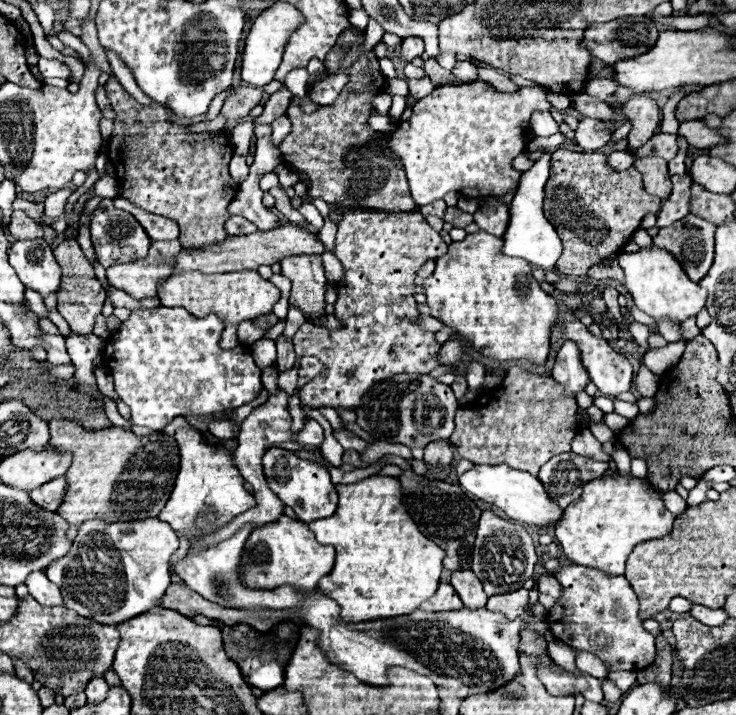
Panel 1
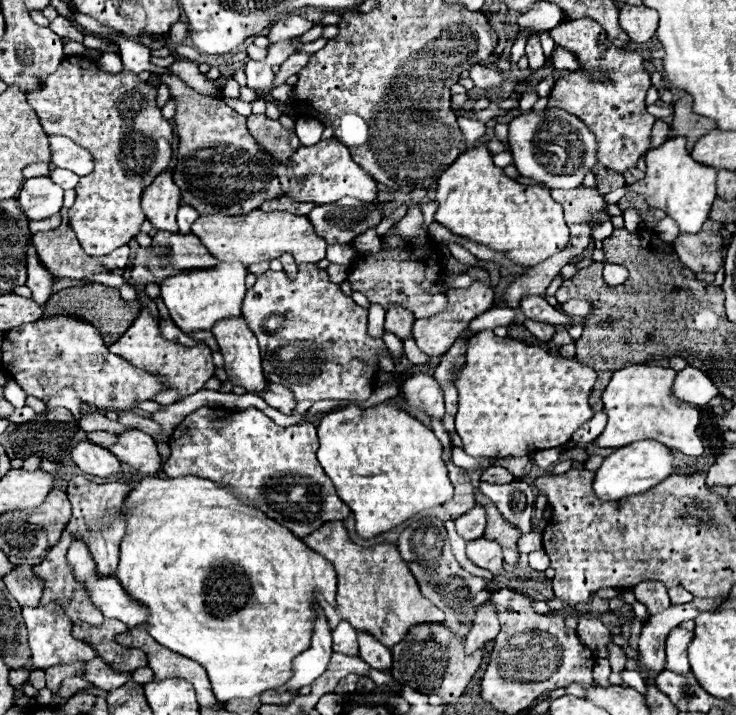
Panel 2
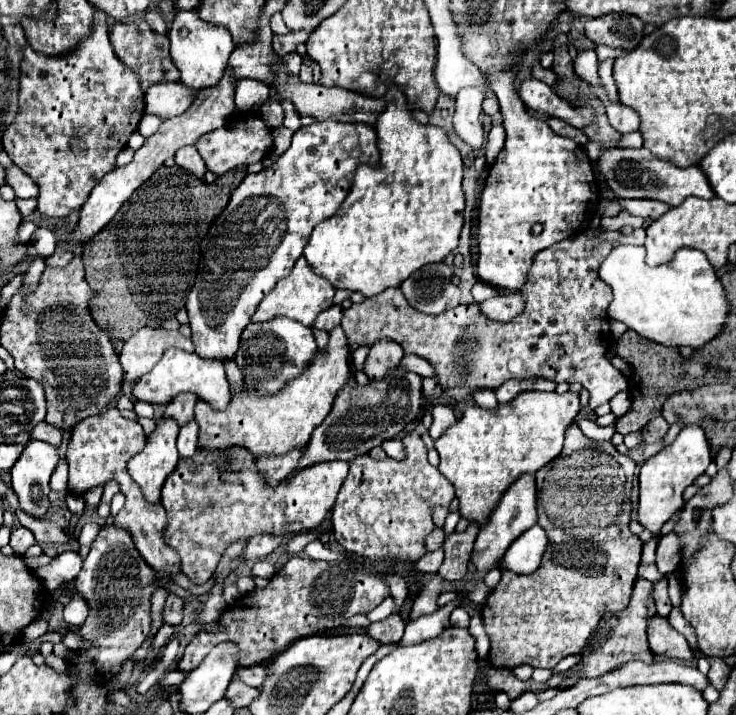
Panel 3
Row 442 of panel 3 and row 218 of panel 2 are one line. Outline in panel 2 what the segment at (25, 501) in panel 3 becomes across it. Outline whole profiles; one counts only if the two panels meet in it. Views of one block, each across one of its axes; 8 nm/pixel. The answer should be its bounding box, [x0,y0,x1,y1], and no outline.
[18,176,64,220]

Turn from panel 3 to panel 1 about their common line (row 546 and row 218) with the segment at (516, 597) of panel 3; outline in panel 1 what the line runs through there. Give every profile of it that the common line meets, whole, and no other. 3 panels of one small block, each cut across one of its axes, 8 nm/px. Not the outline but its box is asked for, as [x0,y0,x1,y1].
[544,148,662,276]

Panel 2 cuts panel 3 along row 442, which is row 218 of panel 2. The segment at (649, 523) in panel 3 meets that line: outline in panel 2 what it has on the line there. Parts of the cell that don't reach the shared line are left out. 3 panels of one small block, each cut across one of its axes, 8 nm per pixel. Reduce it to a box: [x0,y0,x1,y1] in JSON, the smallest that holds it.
[630,138,716,234]

